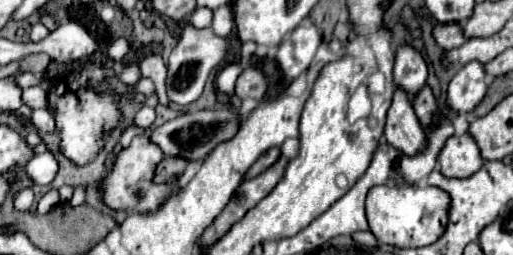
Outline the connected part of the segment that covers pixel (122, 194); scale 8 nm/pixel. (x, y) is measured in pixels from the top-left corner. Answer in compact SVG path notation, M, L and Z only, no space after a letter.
M135 136L131 146L121 150L121 154L117 156L115 168L111 168L105 176L105 182L103 182L105 204L113 210L125 210L125 212L151 212L159 204L163 204L163 200L167 200L173 194L173 190L171 190L171 184L153 182L153 170L161 158L163 158L163 152L157 144L151 144L147 136Z

